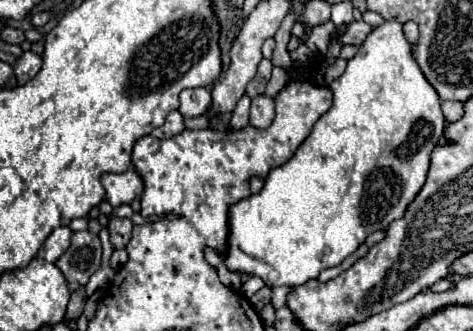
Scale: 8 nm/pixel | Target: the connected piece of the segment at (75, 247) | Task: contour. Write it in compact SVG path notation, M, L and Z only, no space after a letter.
M85 230L73 232L69 250L57 260L59 270L69 282L69 290L83 288L87 280L101 268L101 242L99 236Z

